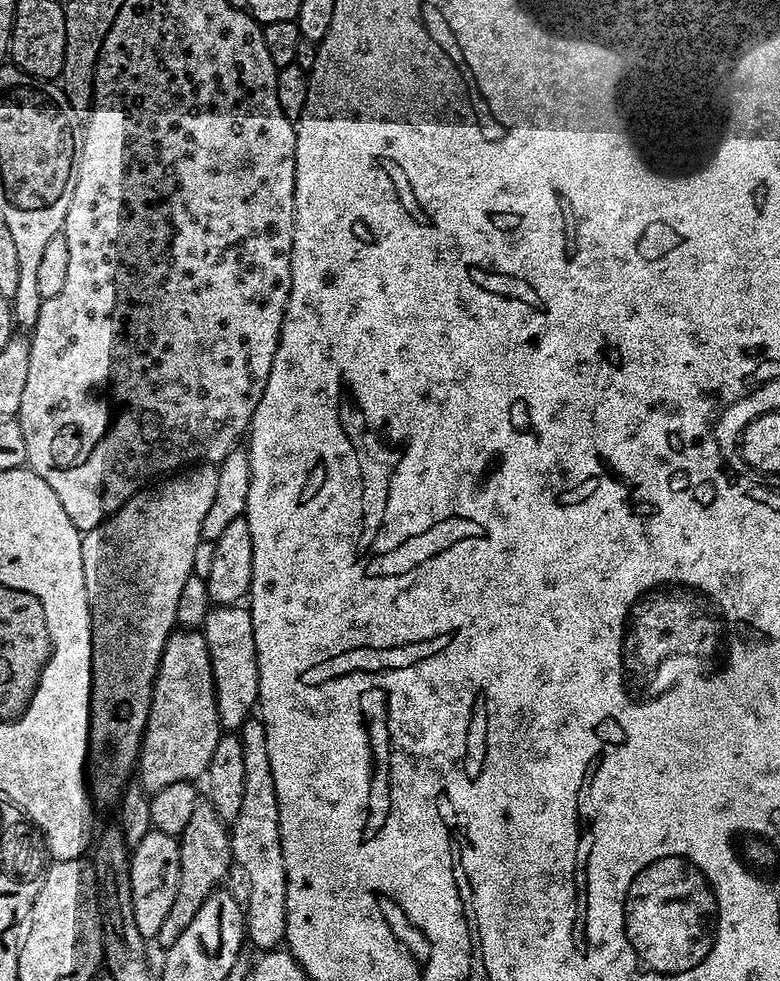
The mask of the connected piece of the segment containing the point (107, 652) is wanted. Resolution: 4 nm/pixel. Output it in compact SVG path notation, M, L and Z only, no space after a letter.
M199 463L190 469L171 475L162 484L141 489L125 502L114 515L109 516L103 524L90 529L80 537L82 546L82 574L86 582L88 609L92 612L92 717L88 719L88 758L86 761L86 783L88 791L95 803L115 805L119 801L124 785L128 783L138 764L140 742L144 738L144 727L148 724L148 711L152 701L152 684L156 681L156 671L160 665L162 650L168 637L177 627L176 611L178 610L178 594L182 594L182 586L186 586L186 578L192 573L194 566L194 550L201 541L200 530L210 505L214 502L215 491L218 490L217 467L212 464Z

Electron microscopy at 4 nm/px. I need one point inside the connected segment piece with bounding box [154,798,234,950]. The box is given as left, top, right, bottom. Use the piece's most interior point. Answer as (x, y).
(205, 854)

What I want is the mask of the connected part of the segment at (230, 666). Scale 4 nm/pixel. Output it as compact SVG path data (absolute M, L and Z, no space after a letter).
M244 606L213 607L206 614L202 631L210 650L220 727L239 730L253 715L260 698L260 671L256 661L252 613Z

